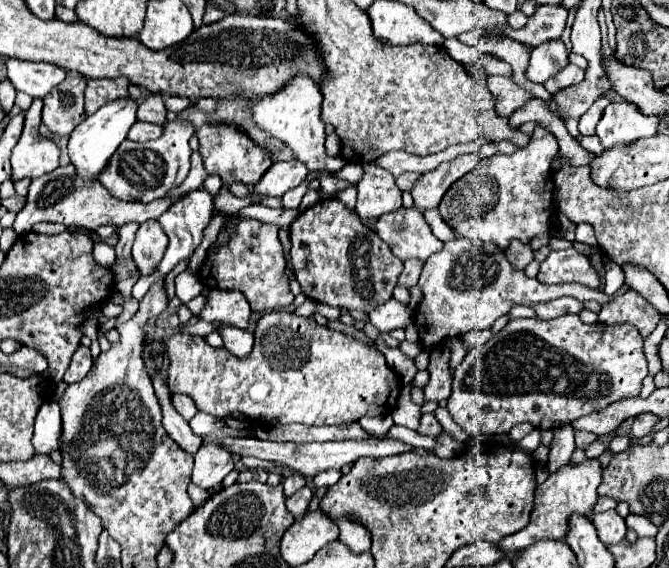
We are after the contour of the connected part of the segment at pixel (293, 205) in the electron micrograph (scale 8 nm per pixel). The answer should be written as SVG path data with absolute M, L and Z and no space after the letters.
M309 172L307 179L305 179L305 181L301 183L301 185L299 185L295 189L292 189L291 191L288 191L282 197L283 207L287 209L298 209L302 200L302 197L308 190L309 183L315 179L317 179L317 176L315 175L315 173Z

